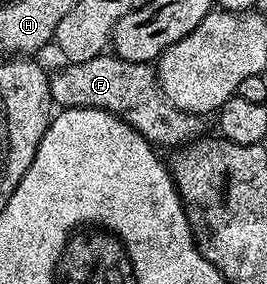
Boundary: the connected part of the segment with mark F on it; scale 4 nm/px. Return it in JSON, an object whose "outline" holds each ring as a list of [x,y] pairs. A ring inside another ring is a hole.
{"outline":[[[103,52],[87,62],[71,62],[63,67],[63,70],[49,75],[50,96],[55,107],[107,110],[117,118],[123,118],[158,148],[177,148],[199,133],[199,119],[176,108],[162,95],[155,67],[151,63],[126,62],[113,53]]]}

